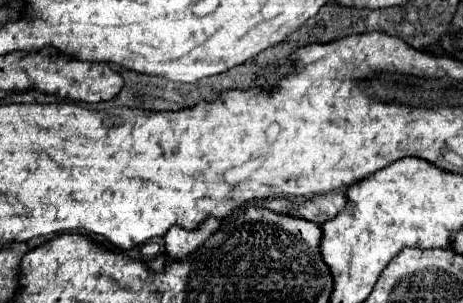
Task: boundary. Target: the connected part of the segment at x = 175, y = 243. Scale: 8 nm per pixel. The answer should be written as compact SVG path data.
M207 216L205 222L201 222L197 228L193 230L185 230L181 226L171 226L169 232L163 236L165 242L165 250L171 258L185 258L187 254L191 254L197 246L201 246L209 236L213 236L227 220L219 220L213 216Z

